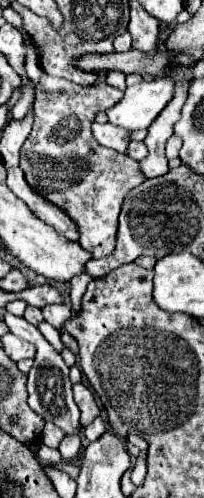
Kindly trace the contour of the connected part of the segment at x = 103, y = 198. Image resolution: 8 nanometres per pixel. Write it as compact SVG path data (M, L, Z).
M42 74L40 84L36 88L36 102L34 102L34 126L20 150L20 168L26 176L28 186L40 194L42 198L54 202L66 216L76 222L80 240L78 244L92 254L92 258L104 258L114 252L114 242L116 242L116 230L118 230L118 214L122 208L122 202L126 194L136 188L146 176L142 176L140 164L128 156L122 156L116 150L100 146L90 132L90 124L94 122L94 114L98 110L106 110L114 106L124 92L108 86L102 78L94 86L78 86L70 80L64 78L54 78L48 74Z

